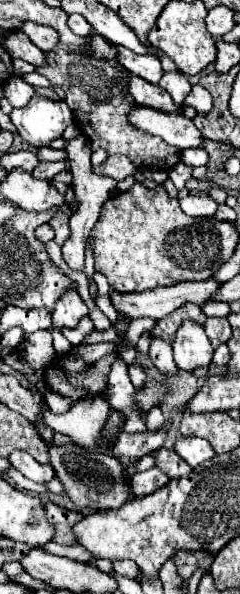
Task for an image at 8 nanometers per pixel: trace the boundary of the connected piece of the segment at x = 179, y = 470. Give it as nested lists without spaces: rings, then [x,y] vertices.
[[[160,448],[154,452],[154,456],[156,456],[156,468],[160,468],[168,478],[180,478],[180,476],[188,476],[192,472],[192,466],[188,466],[188,462],[180,460],[180,456],[176,456],[174,450]]]

